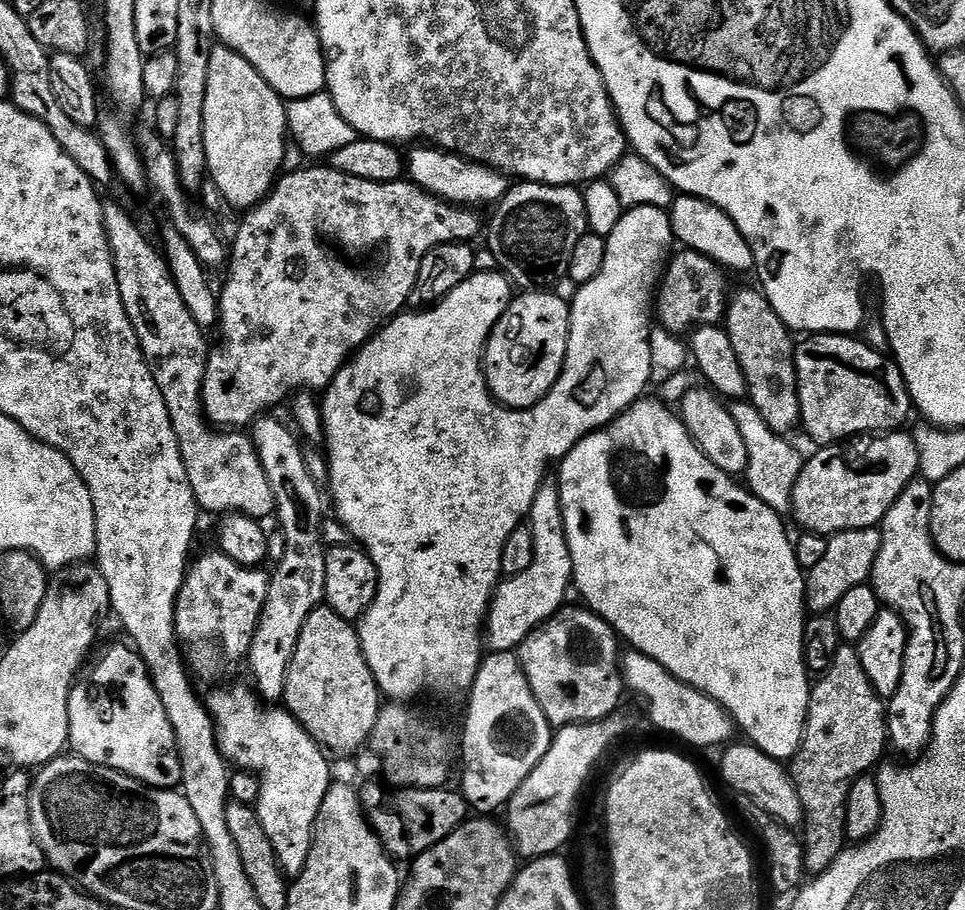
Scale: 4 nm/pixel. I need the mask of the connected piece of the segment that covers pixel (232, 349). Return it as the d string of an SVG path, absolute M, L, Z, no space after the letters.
M324 166L324 168L304 168L301 172L292 172L281 175L277 179L276 183L272 185L272 191L264 197L260 203L255 204L253 208L247 209L243 213L244 221L238 224L236 228L236 237L230 241L230 259L226 264L226 273L228 277L224 280L224 289L221 287L218 292L218 299L220 302L220 319L218 321L218 332L224 335L224 356L216 356L216 354L209 355L208 358L208 369L204 375L204 392L200 395L200 405L204 407L204 415L209 425L215 426L220 430L244 430L249 426L256 423L257 420L261 419L275 404L280 404L289 399L293 394L303 393L305 390L316 390L312 388L320 388L319 390L327 389L328 385L332 383L332 379L340 373L340 369L348 363L350 357L359 352L385 324L394 316L400 315L401 312L405 311L410 294L414 290L416 281L420 279L420 260L426 258L426 254L430 254L430 250L434 250L438 246L443 244L467 244L475 241L475 236L482 232L482 220L475 216L473 209L468 206L457 206L449 204L447 200L439 200L437 196L430 196L428 193L421 191L420 188L416 187L411 182L405 182L403 179L396 180L392 184L379 184L378 182L370 182L369 180L363 180L362 178L350 178L350 174L342 174L338 170L334 170L330 166Z

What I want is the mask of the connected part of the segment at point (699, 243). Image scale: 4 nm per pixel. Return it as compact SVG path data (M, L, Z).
M677 195L673 199L670 209L672 221L672 235L677 241L680 240L685 249L698 254L719 264L721 269L732 272L751 273L756 266L756 255L748 244L748 239L738 230L738 226L732 221L721 208L699 200L697 196Z

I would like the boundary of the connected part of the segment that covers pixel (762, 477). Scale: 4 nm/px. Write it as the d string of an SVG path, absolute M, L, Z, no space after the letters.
M755 414L736 416L738 430L742 430L742 438L746 442L746 454L748 455L748 470L746 473L746 487L752 495L756 496L770 510L781 514L791 513L792 495L794 486L798 482L798 474L802 474L805 457L791 444L791 439L781 438L777 433L762 422L762 418Z

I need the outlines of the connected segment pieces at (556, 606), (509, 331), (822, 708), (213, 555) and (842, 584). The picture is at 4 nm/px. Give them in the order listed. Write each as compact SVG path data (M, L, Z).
M555 483L541 484L532 503L530 527L534 534L534 562L530 570L517 576L501 579L492 606L486 617L486 644L492 652L510 652L519 649L520 643L533 630L545 624L561 611L564 595L573 583L570 546L564 533L564 519L560 510L560 490Z
M541 290L517 295L488 336L488 345L484 348L482 371L484 379L488 382L488 391L506 408L535 409L539 405L536 403L555 389L558 378L566 370L566 361L570 356L572 313L569 301L555 296L556 294L552 290Z
M841 646L830 670L812 684L804 740L790 761L793 766L790 775L804 811L802 843L804 867L809 873L826 872L845 851L846 798L850 798L850 786L881 763L880 755L884 748L886 752L887 744L885 701L876 695L874 686L870 686L870 678L866 678L866 670L862 670L859 651L852 646Z
M219 550L208 552L191 561L182 582L182 590L176 599L176 639L186 653L186 664L197 681L212 684L220 680L232 664L245 659L254 642L254 630L258 630L258 618L268 593L269 573L263 567L244 568L238 562L226 558Z
M875 527L837 532L836 535L827 537L827 542L823 559L819 560L818 566L806 572L804 598L807 611L812 614L831 613L848 591L854 590L854 586L869 583L880 549L880 529Z

